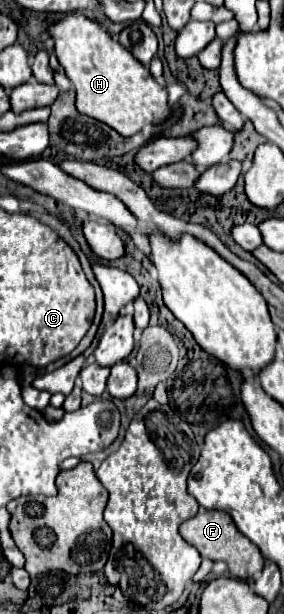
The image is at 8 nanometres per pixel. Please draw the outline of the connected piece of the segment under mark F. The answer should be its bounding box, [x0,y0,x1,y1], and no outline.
[179,511,265,581]

